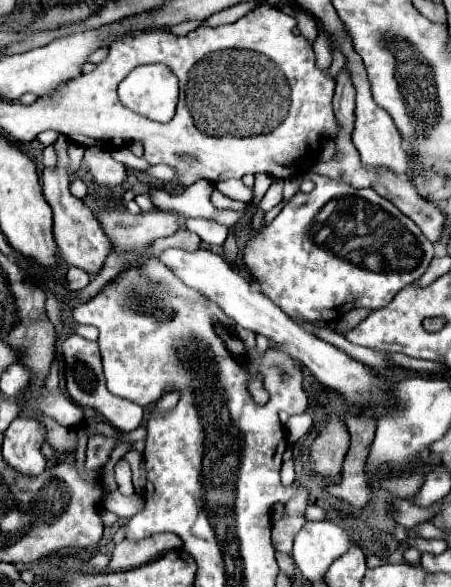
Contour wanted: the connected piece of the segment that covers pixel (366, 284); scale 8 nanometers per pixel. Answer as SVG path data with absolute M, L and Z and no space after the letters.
M311 170L305 174L307 178L311 178L315 182L315 188L313 192L309 194L295 194L287 204L285 208L279 212L279 216L271 222L271 224L265 224L245 246L245 254L243 254L243 262L245 266L249 268L251 276L257 280L259 284L259 290L269 298L273 300L279 308L285 310L287 316L291 316L293 320L303 320L303 322L335 322L337 318L341 318L347 310L353 310L353 308L369 308L369 310L375 310L375 308L383 308L385 304L389 304L395 294L399 290L403 290L405 286L417 282L423 272L427 270L431 258L433 258L433 244L429 240L425 240L423 232L417 228L417 224L413 224L413 220L409 220L399 208L395 208L393 204L389 204L389 200L385 200L383 196L379 196L377 192L373 190L357 190L345 182L339 182L339 180L331 180L327 176L319 176L319 174L313 174Z

